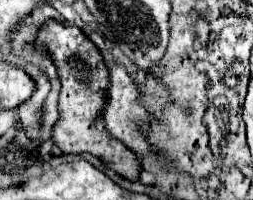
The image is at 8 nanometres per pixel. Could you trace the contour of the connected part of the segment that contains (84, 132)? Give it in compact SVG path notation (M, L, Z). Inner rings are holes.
M48 19L38 31L34 47L40 55L50 55L52 63L60 71L60 83L62 83L58 99L60 119L52 129L52 143L60 147L62 153L72 153L72 155L90 153L120 177L136 181L142 171L140 159L126 145L114 139L100 123L100 115L104 109L104 93L108 85L108 71L104 67L102 55L96 49L96 45L78 27Z

